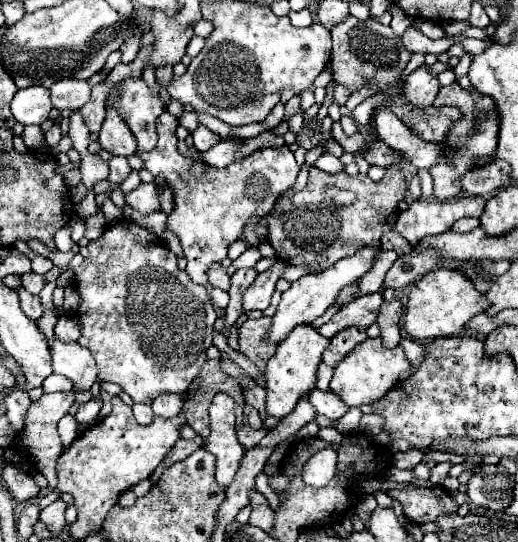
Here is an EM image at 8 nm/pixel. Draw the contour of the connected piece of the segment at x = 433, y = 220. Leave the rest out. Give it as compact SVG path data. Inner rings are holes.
M462 196L452 202L440 200L424 200L410 204L408 210L400 212L394 230L402 234L410 246L420 244L428 236L442 234L452 228L452 224L466 216L480 216L484 212L486 200L480 196Z

